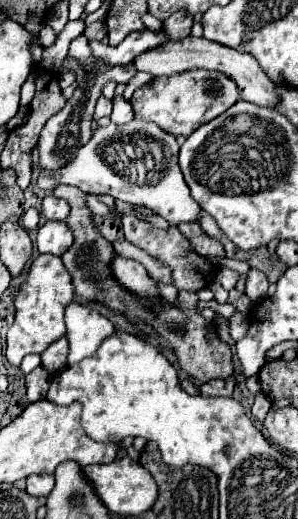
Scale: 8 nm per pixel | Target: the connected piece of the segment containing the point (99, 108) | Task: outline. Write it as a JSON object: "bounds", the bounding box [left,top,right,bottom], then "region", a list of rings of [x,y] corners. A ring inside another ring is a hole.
{"bounds":[94,95,113,120],"region":[[[103,95],[100,96],[95,106],[94,116],[95,120],[99,120],[104,116],[110,116],[113,108],[113,102],[109,101]]]}

